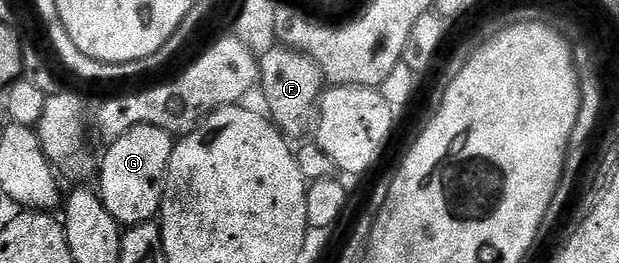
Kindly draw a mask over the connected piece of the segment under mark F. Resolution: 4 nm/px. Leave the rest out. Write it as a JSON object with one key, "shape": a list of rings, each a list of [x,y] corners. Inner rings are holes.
{"shape":[[[272,47],[259,57],[259,93],[265,96],[267,116],[286,138],[310,132],[323,92],[321,68],[306,53],[288,47]]]}

